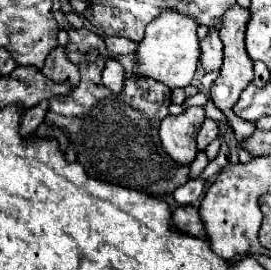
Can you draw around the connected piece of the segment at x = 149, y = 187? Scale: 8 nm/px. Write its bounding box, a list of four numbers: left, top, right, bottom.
[47,28,189,196]

